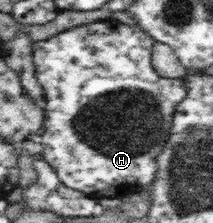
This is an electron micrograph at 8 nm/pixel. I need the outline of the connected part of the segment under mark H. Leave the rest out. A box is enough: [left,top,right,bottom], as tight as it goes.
[29,20,187,199]

